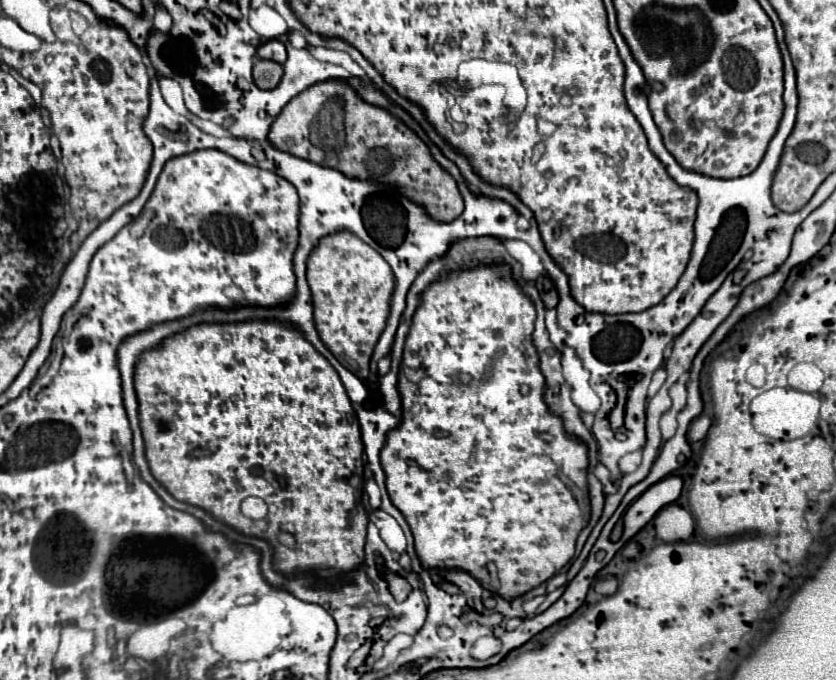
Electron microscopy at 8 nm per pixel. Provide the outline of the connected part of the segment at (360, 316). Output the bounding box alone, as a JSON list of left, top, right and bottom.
[307,231,393,379]

